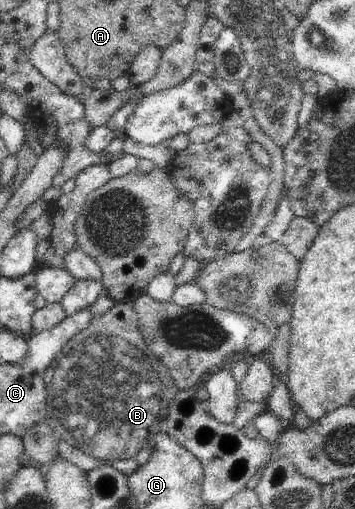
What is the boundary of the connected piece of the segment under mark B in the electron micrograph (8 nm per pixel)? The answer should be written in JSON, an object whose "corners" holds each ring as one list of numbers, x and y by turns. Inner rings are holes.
{"corners":[[133,302,116,303,107,314,94,318,91,326,71,338,43,372,47,394,46,422,57,438,84,454,99,458,102,464,113,463,115,459,133,460,141,450,155,447,155,440,164,432,169,404,181,389,175,386,163,362,151,354,139,334,138,325]]}

